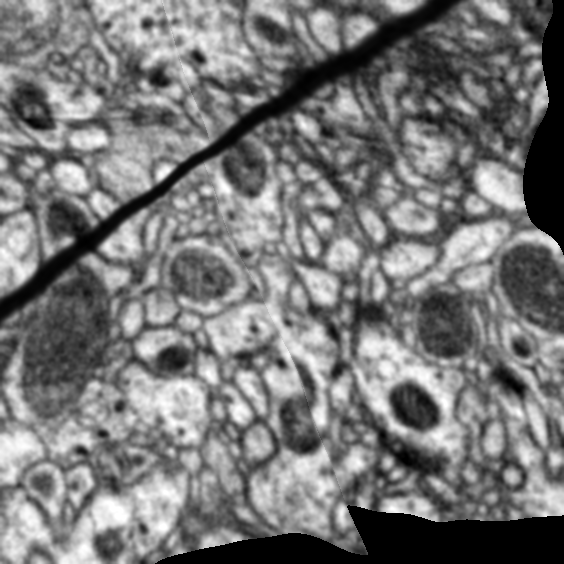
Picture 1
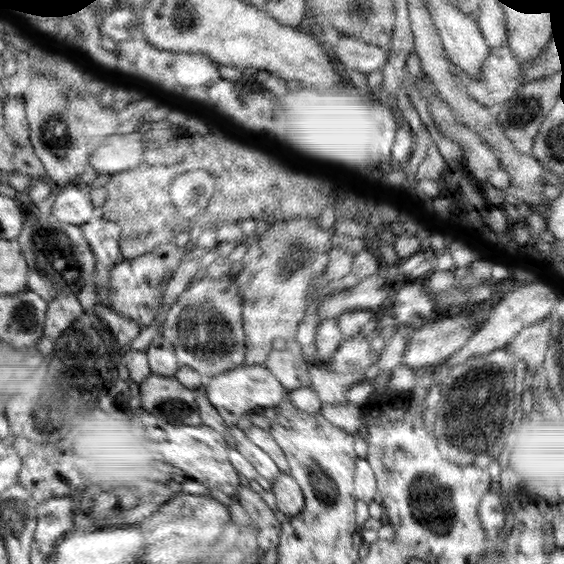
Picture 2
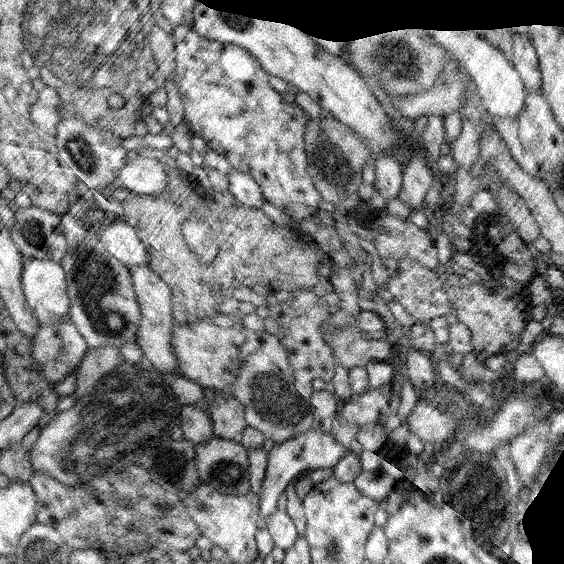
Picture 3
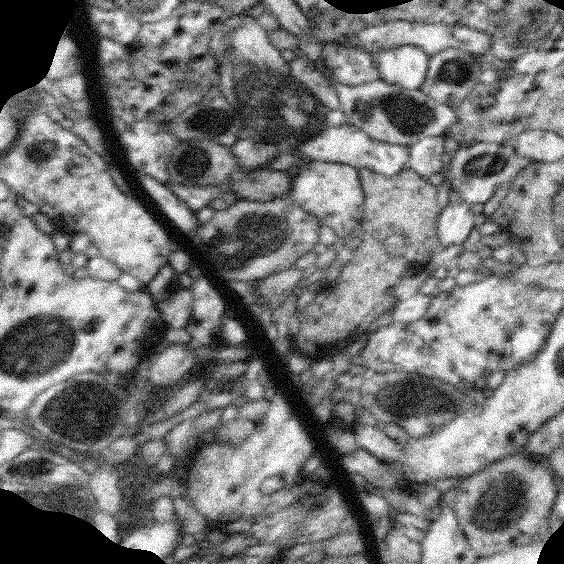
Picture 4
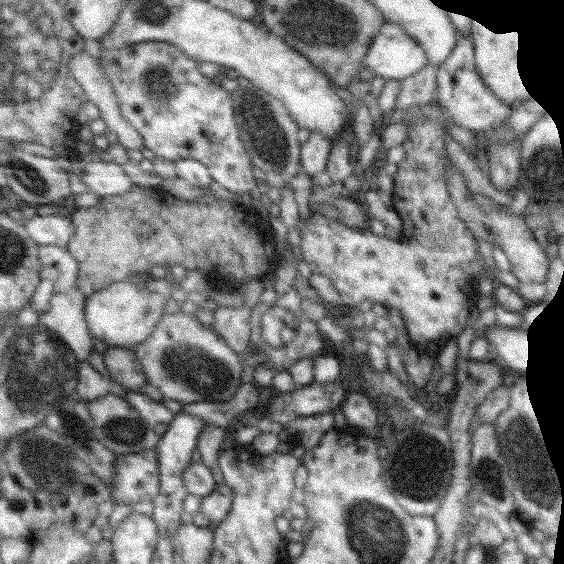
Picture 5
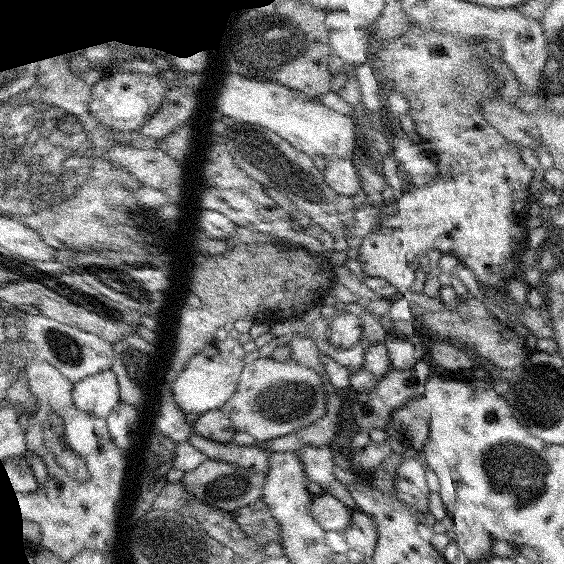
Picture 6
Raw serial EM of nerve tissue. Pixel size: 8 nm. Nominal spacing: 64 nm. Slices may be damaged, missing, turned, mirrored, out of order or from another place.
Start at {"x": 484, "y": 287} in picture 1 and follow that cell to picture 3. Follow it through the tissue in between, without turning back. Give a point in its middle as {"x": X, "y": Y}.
{"x": 526, "y": 454}

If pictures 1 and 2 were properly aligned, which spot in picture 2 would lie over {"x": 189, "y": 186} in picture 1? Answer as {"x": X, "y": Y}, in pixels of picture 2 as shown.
{"x": 227, "y": 221}

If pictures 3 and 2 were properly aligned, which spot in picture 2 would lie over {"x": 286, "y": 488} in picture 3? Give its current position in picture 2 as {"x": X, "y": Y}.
{"x": 243, "y": 421}

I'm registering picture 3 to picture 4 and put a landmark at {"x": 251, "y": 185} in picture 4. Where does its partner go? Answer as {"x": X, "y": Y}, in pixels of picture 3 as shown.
{"x": 229, "y": 419}

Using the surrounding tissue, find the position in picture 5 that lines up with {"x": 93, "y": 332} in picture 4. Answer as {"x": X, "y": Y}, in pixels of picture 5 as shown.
{"x": 345, "y": 489}

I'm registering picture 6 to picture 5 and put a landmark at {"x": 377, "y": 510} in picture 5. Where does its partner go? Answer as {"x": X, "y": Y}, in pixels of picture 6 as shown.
{"x": 511, "y": 449}

